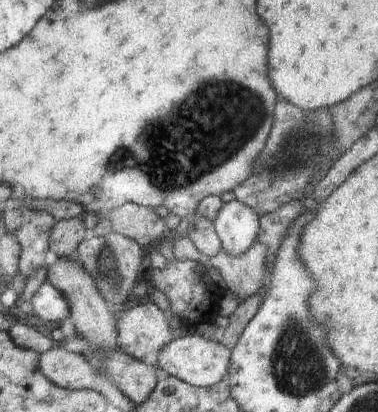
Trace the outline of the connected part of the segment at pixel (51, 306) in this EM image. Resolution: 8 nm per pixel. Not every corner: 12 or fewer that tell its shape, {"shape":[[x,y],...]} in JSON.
{"shape":[[47,279],[31,303],[43,322],[70,315],[68,299]]}

